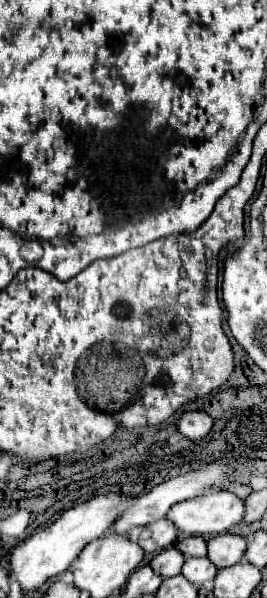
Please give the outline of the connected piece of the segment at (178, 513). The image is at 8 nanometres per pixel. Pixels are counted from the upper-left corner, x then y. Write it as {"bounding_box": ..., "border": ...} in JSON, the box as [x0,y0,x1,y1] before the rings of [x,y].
{"bounding_box":[166,490,244,536],"border":[[[220,490],[174,504],[166,518],[186,536],[204,536],[224,534],[242,520],[242,514],[244,502],[236,494]]]}

